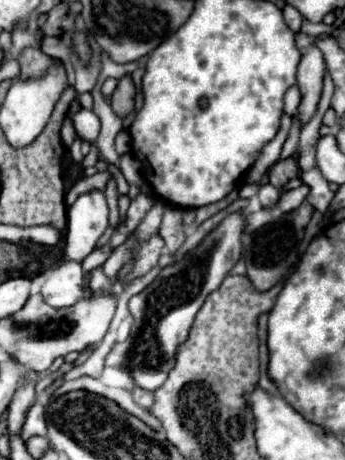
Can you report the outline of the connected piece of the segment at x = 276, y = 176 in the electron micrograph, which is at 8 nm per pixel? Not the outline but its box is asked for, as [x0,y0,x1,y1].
[269,154,299,190]

